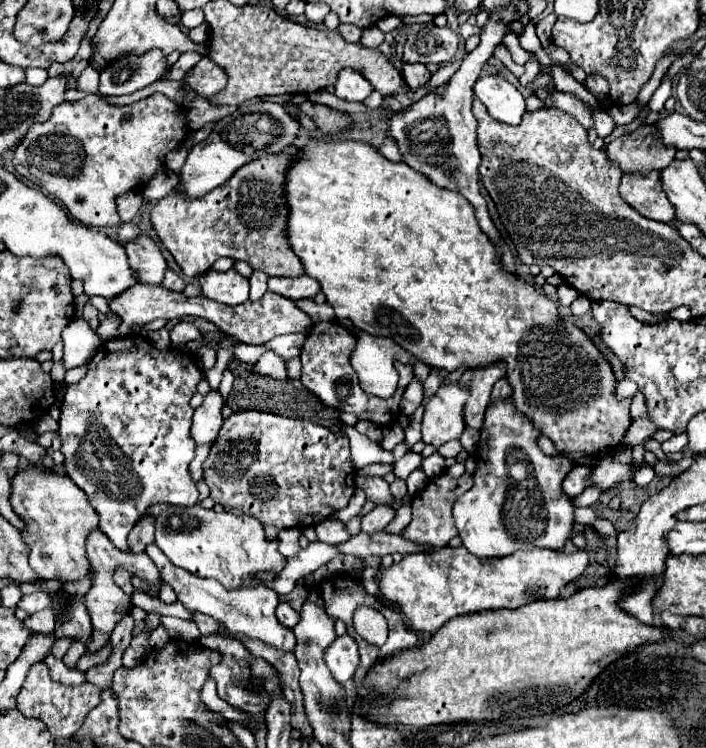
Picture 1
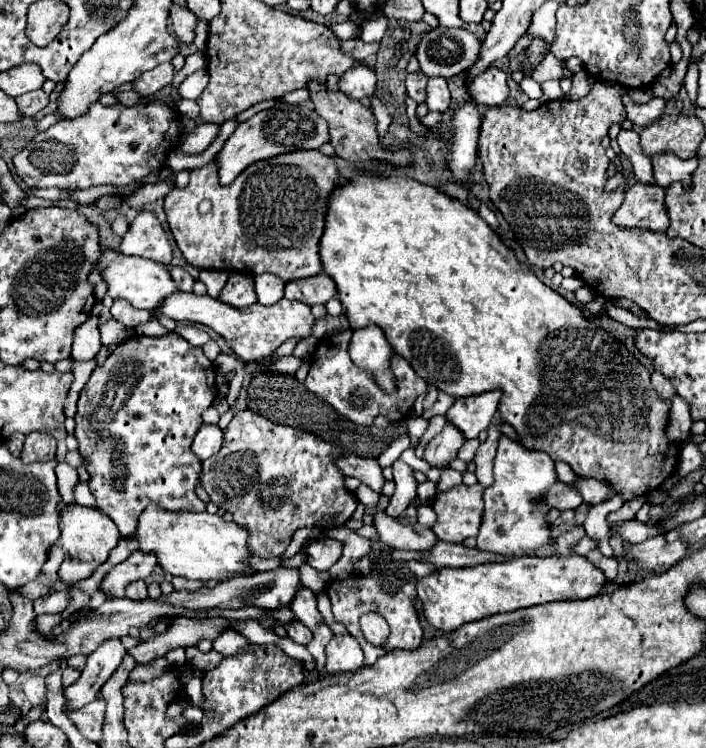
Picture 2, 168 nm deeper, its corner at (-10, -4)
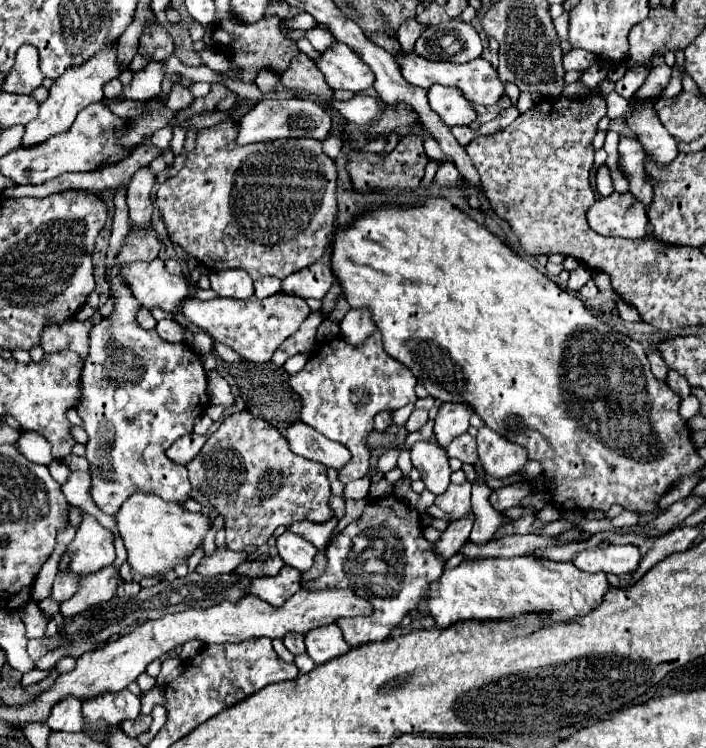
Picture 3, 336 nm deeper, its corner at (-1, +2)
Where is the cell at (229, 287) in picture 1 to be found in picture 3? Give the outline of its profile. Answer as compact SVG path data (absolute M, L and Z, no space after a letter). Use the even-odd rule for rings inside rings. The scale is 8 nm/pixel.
M227 269L227 271L213 271L209 275L211 289L219 297L235 297L247 299L253 295L253 281L243 269Z

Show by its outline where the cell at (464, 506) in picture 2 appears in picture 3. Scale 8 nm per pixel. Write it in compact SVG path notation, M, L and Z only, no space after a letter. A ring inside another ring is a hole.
M465 481L463 485L449 485L445 493L435 497L435 505L449 517L447 521L453 523L471 515L471 483Z

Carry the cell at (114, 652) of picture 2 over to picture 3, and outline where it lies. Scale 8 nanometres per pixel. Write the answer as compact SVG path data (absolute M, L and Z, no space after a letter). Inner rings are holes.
M65 697L51 707L45 721L51 731L83 731L81 701L77 697Z

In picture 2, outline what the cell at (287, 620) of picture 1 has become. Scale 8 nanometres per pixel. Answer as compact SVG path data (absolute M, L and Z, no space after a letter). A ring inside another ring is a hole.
M300 621L286 625L286 631L288 631L288 637L290 637L294 643L308 645L308 641L312 641L312 631L310 631L306 625L302 625Z

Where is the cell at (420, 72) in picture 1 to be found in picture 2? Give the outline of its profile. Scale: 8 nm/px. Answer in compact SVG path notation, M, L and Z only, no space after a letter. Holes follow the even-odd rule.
M430 77L426 93L428 93L426 105L430 111L446 113L450 109L450 91L444 77Z

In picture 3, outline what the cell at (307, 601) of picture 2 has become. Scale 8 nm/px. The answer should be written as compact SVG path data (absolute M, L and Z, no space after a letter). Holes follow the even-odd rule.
M287 565L273 577L255 579L255 587L251 587L251 591L255 591L257 597L261 597L271 605L285 603L299 589L301 589L301 573Z

